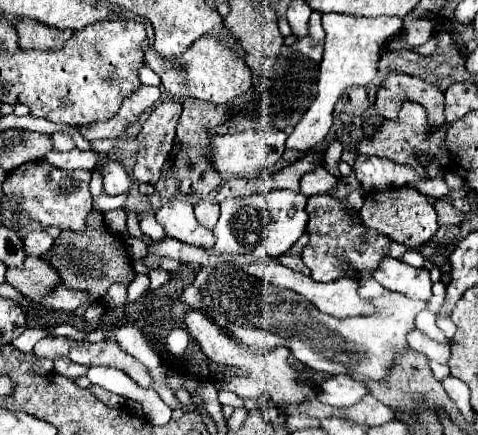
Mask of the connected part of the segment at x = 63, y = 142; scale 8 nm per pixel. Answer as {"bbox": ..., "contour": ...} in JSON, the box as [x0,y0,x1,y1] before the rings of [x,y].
{"bbox":[50,133,76,151],"contour":[[[54,133],[50,137],[54,141],[54,149],[58,149],[58,151],[70,151],[70,149],[76,147],[74,141],[72,141],[72,137],[68,133]]]}

